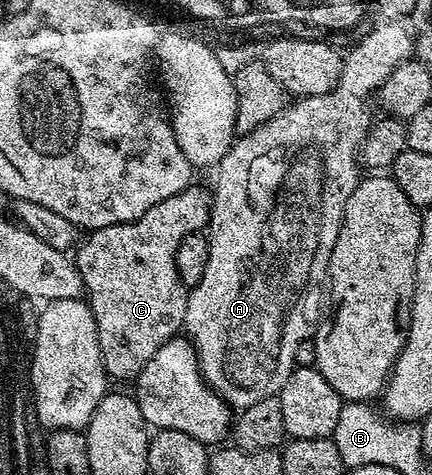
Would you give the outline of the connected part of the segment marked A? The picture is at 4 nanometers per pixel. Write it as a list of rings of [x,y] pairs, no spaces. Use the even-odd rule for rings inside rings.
[[[386,20],[381,23],[383,26],[378,26],[373,30],[373,28],[367,29],[364,40],[353,43],[349,47],[348,53],[343,57],[342,60],[342,71],[340,72],[340,80],[336,85],[330,89],[329,94],[321,94],[320,96],[308,96],[307,98],[299,98],[297,100],[291,101],[286,105],[276,116],[272,116],[272,120],[268,120],[264,124],[260,124],[252,132],[243,134],[241,136],[235,137],[234,142],[230,146],[230,150],[226,153],[221,160],[218,162],[216,167],[216,173],[218,175],[214,178],[214,190],[212,189],[212,201],[210,203],[210,225],[208,227],[208,245],[206,251],[208,252],[208,260],[206,261],[206,267],[204,268],[204,276],[200,276],[200,284],[189,287],[186,296],[186,320],[184,323],[184,334],[189,341],[193,342],[194,350],[198,353],[198,366],[202,370],[202,380],[206,383],[210,389],[215,390],[218,395],[223,398],[227,406],[231,408],[241,408],[247,406],[248,404],[256,404],[256,400],[264,400],[265,398],[272,398],[278,395],[280,391],[284,388],[284,384],[288,380],[288,376],[294,371],[295,360],[296,360],[296,348],[299,347],[300,342],[304,341],[305,338],[311,337],[317,331],[320,325],[320,319],[323,317],[322,314],[322,294],[324,298],[324,287],[328,282],[328,271],[330,267],[330,257],[332,256],[332,248],[336,248],[336,236],[340,236],[340,224],[344,220],[344,208],[348,204],[348,196],[352,196],[352,192],[356,192],[360,181],[360,163],[358,160],[358,146],[364,140],[364,136],[370,131],[372,125],[372,117],[370,118],[370,102],[372,106],[372,99],[377,95],[378,90],[384,84],[384,80],[388,80],[388,76],[392,76],[392,72],[399,66],[402,62],[407,61],[411,57],[410,53],[415,53],[416,42],[413,37],[402,38],[402,25],[403,23],[398,20]]]

